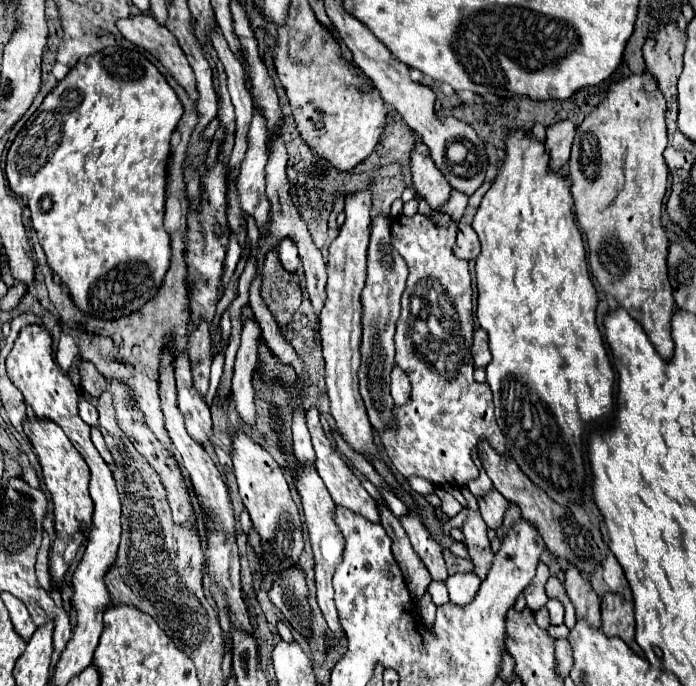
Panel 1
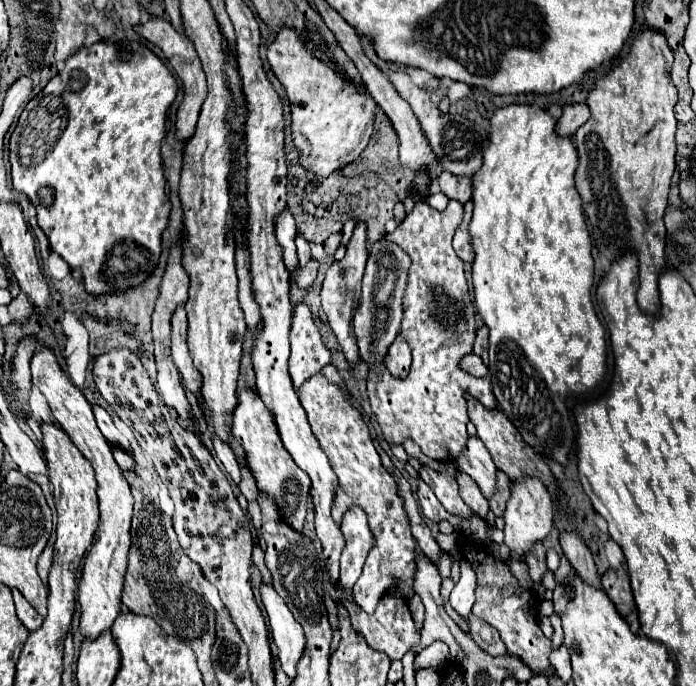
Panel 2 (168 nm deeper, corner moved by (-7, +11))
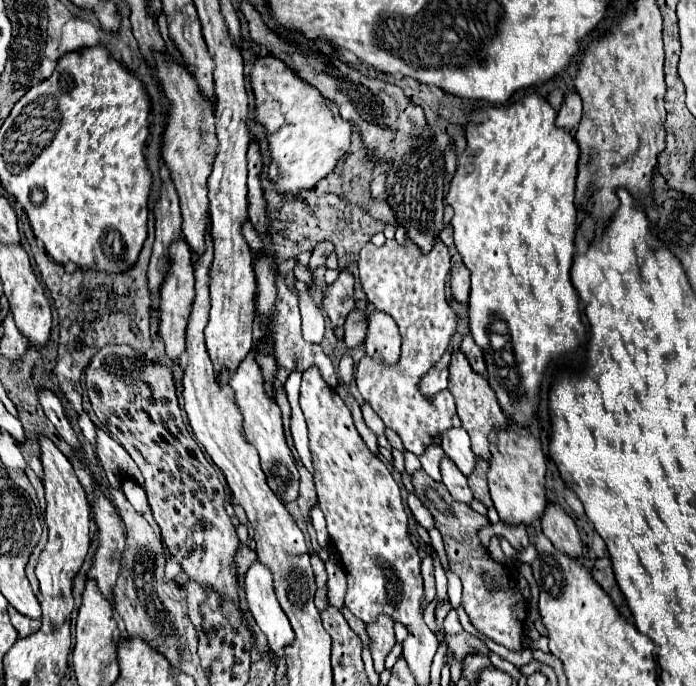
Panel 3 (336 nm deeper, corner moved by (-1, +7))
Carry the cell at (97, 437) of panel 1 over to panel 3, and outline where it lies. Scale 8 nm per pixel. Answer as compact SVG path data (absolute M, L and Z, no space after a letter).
M125 479L125 481L121 483L121 489L123 489L123 493L127 495L129 503L135 505L135 507L139 509L139 513L145 515L147 509L149 509L149 503L147 503L147 495L145 495L143 487L141 487L139 483L135 483L133 479Z

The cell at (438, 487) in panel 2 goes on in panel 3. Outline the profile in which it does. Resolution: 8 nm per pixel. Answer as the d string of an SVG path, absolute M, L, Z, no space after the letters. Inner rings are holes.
M423 469L413 473L413 487L415 493L419 495L419 499L423 501L423 505L431 511L431 515L435 517L435 527L439 529L439 533L443 535L445 541L445 551L447 551L447 559L449 559L449 567L453 573L459 575L459 579L463 581L463 607L473 623L475 629L479 629L481 633L485 633L489 639L493 639L495 643L521 653L523 651L523 621L527 619L525 613L525 605L523 605L523 595L519 593L517 583L509 577L507 567L495 563L489 555L489 551L481 545L477 531L485 525L489 525L489 519L485 515L479 515L477 511L473 511L467 503L459 503L453 501L449 491L445 489L443 483L433 481ZM425 487L433 487L439 497L449 505L451 513L443 513L439 511L433 501L427 499L425 495Z

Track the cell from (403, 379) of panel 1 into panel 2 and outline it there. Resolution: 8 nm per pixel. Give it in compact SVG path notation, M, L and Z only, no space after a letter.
M401 333L391 343L391 349L387 349L385 367L389 369L389 373L393 377L407 377L407 373L409 373L409 367L411 367L411 349L409 349L407 341L401 337Z

